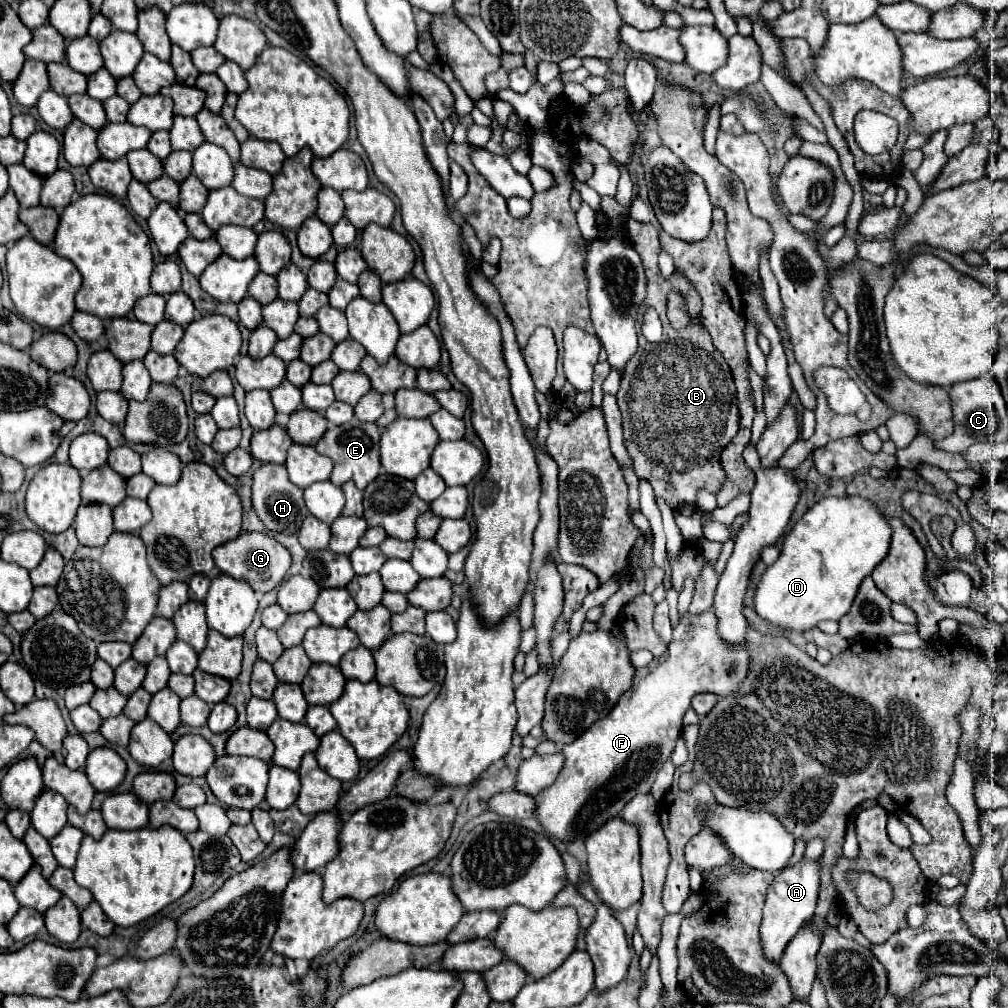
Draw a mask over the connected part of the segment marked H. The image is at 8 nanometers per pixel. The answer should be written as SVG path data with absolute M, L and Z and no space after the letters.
M263 464L253 474L253 508L261 522L275 532L297 534L301 522L307 516L307 508L303 502L303 490L287 480L287 470L281 464Z

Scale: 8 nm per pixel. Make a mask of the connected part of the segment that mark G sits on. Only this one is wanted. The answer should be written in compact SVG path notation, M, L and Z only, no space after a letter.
M241 532L235 540L217 546L213 550L213 560L219 572L237 580L245 580L259 594L277 588L291 566L289 550L285 550L285 546L281 546L275 538L267 536L265 532Z

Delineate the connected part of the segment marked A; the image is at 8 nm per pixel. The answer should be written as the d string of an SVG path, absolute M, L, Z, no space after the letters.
M799 860L793 868L775 876L773 884L769 886L765 908L763 908L763 922L761 922L761 946L765 958L773 964L779 964L785 946L791 938L799 932L803 922L813 916L817 906L817 892L819 892L819 862L805 862Z

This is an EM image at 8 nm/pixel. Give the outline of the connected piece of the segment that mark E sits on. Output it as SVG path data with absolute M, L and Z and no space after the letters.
M353 418L351 422L347 422L343 426L329 426L325 436L317 442L315 450L333 460L331 482L335 486L343 486L345 482L353 480L359 490L365 490L367 484L373 482L373 478L377 478L377 474L381 470L379 440L381 440L381 434L379 434L377 424L367 424L367 422Z

